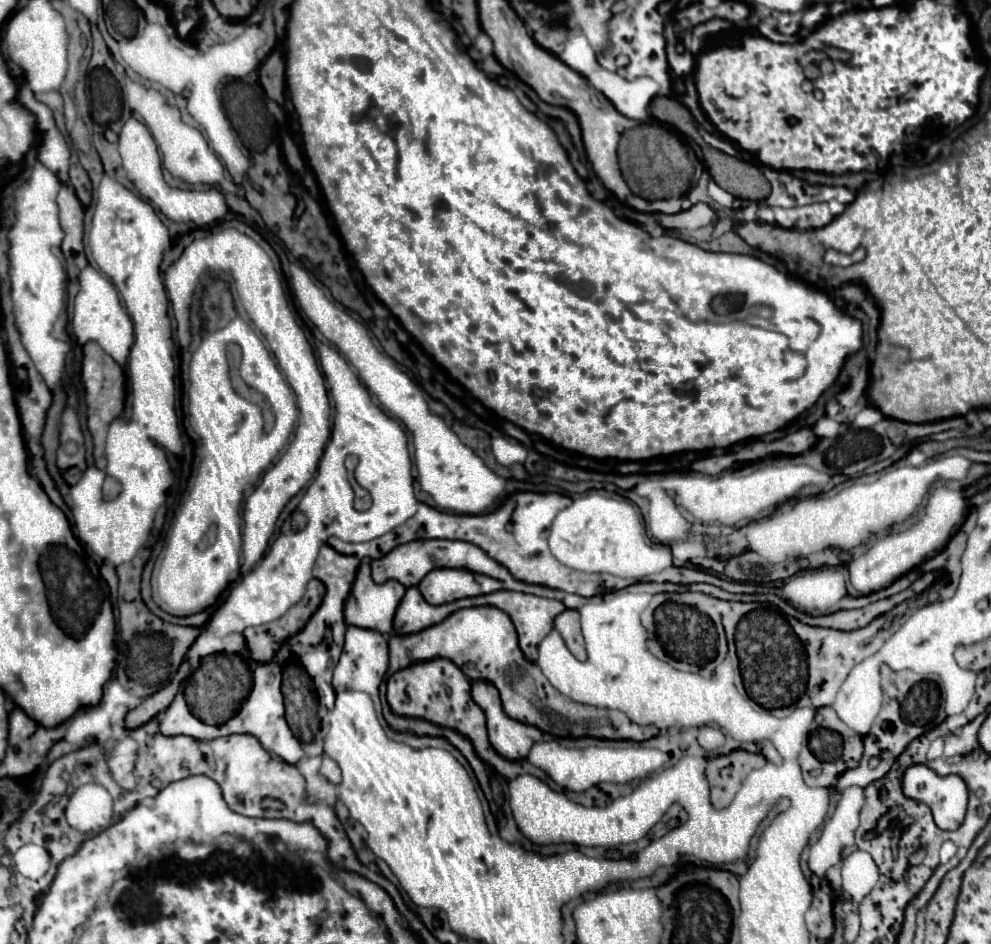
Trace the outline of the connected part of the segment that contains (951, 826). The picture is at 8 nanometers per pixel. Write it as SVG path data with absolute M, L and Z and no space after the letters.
M914 765L904 775L904 795L926 803L932 809L936 825L944 831L954 831L964 821L968 791L964 789L964 781L960 777L954 777L954 775L944 775L942 777L942 775L934 773L932 769L928 769L926 765Z

